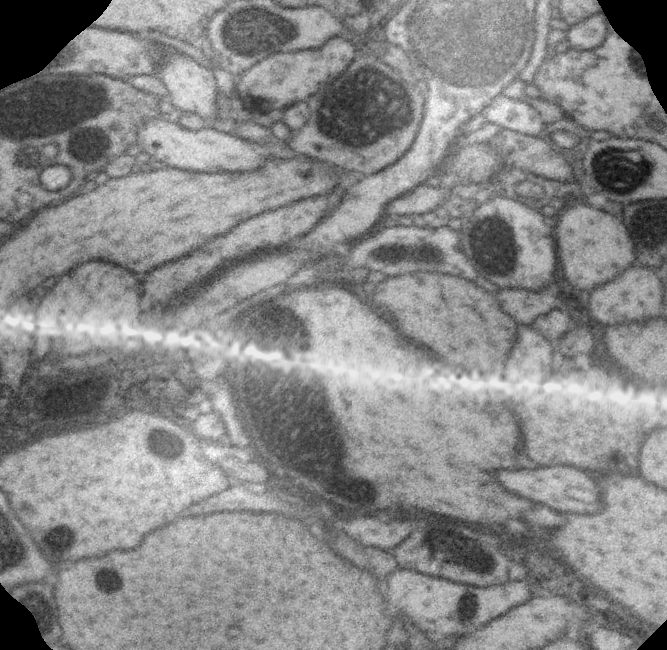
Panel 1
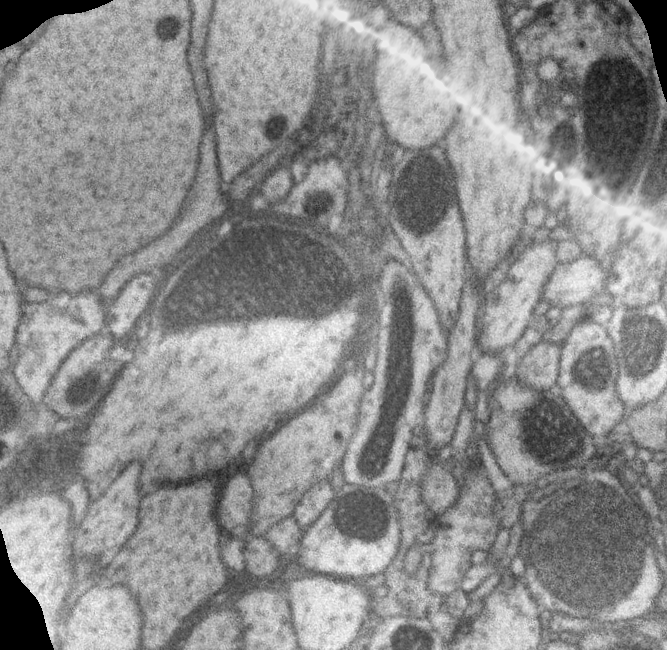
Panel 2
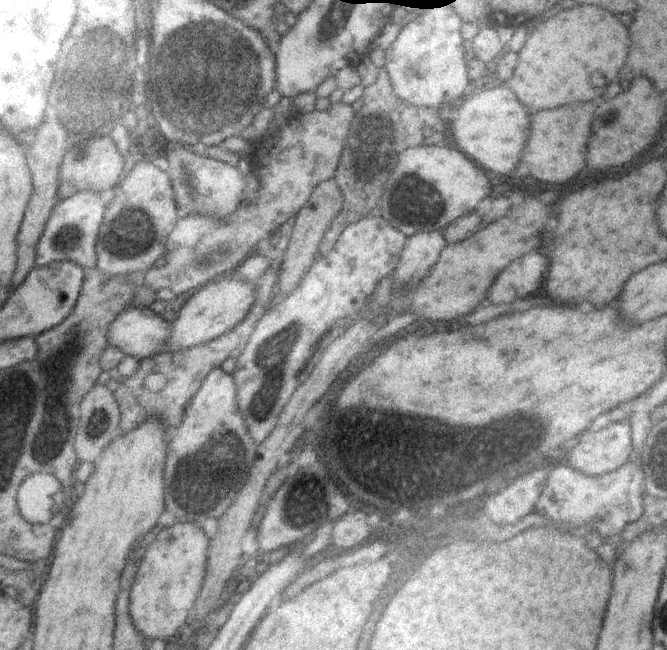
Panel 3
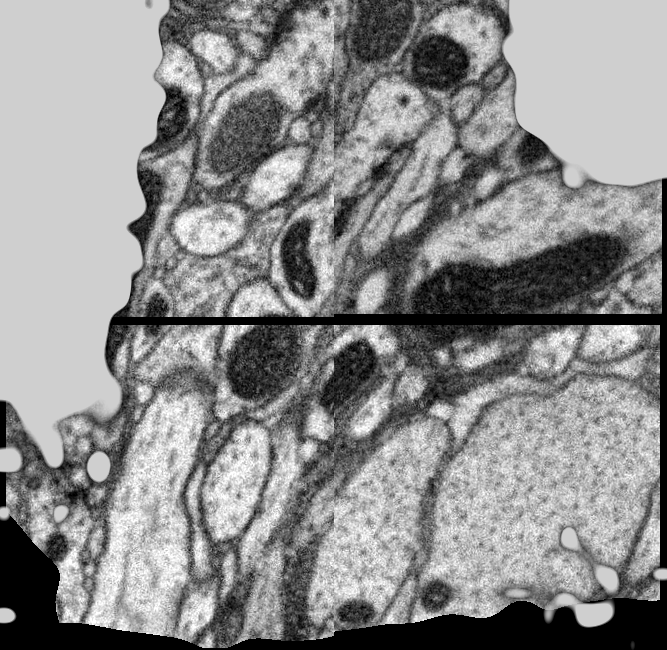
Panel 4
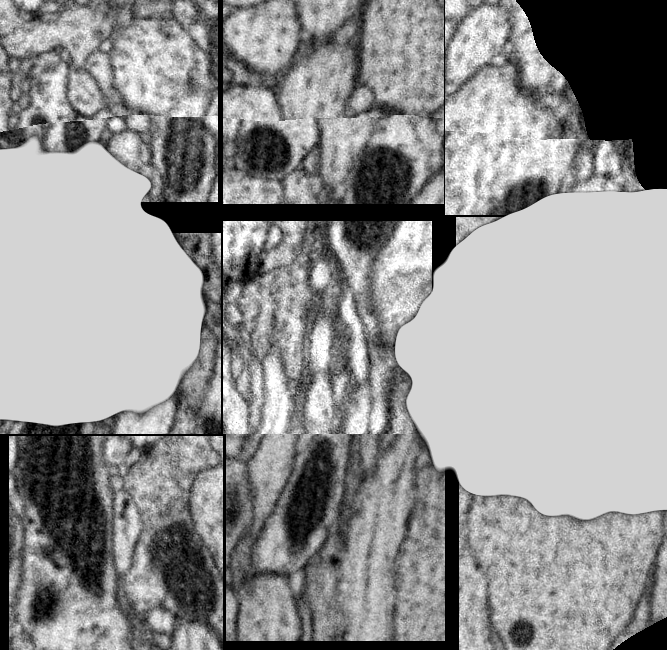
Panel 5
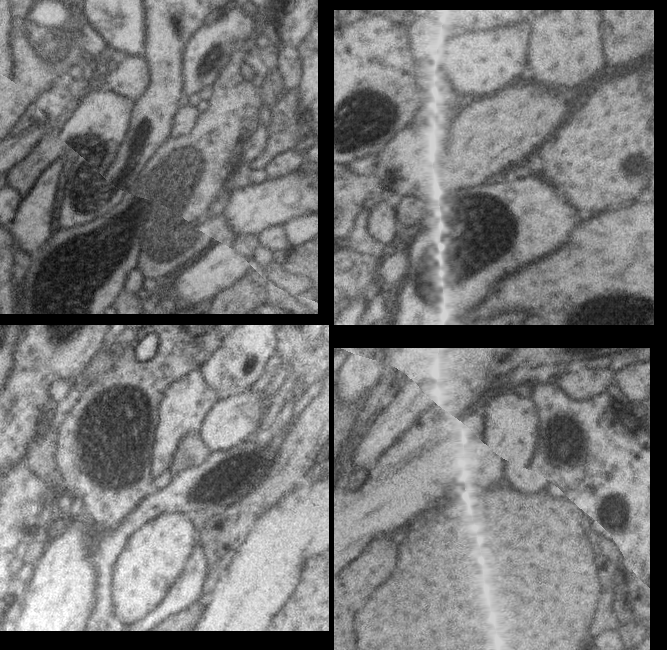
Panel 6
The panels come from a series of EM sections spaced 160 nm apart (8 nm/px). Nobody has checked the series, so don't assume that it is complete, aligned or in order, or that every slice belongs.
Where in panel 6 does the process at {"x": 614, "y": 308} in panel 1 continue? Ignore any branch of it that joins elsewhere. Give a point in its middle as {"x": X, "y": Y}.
{"x": 566, "y": 48}

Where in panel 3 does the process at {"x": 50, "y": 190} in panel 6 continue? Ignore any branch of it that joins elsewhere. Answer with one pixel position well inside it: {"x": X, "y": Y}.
{"x": 49, "y": 294}

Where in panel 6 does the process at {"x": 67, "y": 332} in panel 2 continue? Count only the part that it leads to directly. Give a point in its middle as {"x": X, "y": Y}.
{"x": 510, "y": 423}

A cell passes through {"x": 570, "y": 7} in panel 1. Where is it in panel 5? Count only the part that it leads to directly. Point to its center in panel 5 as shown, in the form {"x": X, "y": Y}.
{"x": 80, "y": 29}

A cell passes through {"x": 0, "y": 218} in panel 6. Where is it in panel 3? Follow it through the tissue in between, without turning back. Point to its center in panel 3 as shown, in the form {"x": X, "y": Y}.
{"x": 70, "y": 235}

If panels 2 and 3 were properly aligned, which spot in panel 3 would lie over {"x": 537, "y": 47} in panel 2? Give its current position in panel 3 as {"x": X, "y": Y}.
{"x": 36, "y": 537}

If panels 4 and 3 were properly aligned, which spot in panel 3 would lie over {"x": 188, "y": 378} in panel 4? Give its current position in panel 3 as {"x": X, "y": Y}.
{"x": 126, "y": 481}

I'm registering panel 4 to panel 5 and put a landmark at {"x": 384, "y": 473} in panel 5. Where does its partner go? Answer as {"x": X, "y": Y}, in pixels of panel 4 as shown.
{"x": 390, "y": 405}

